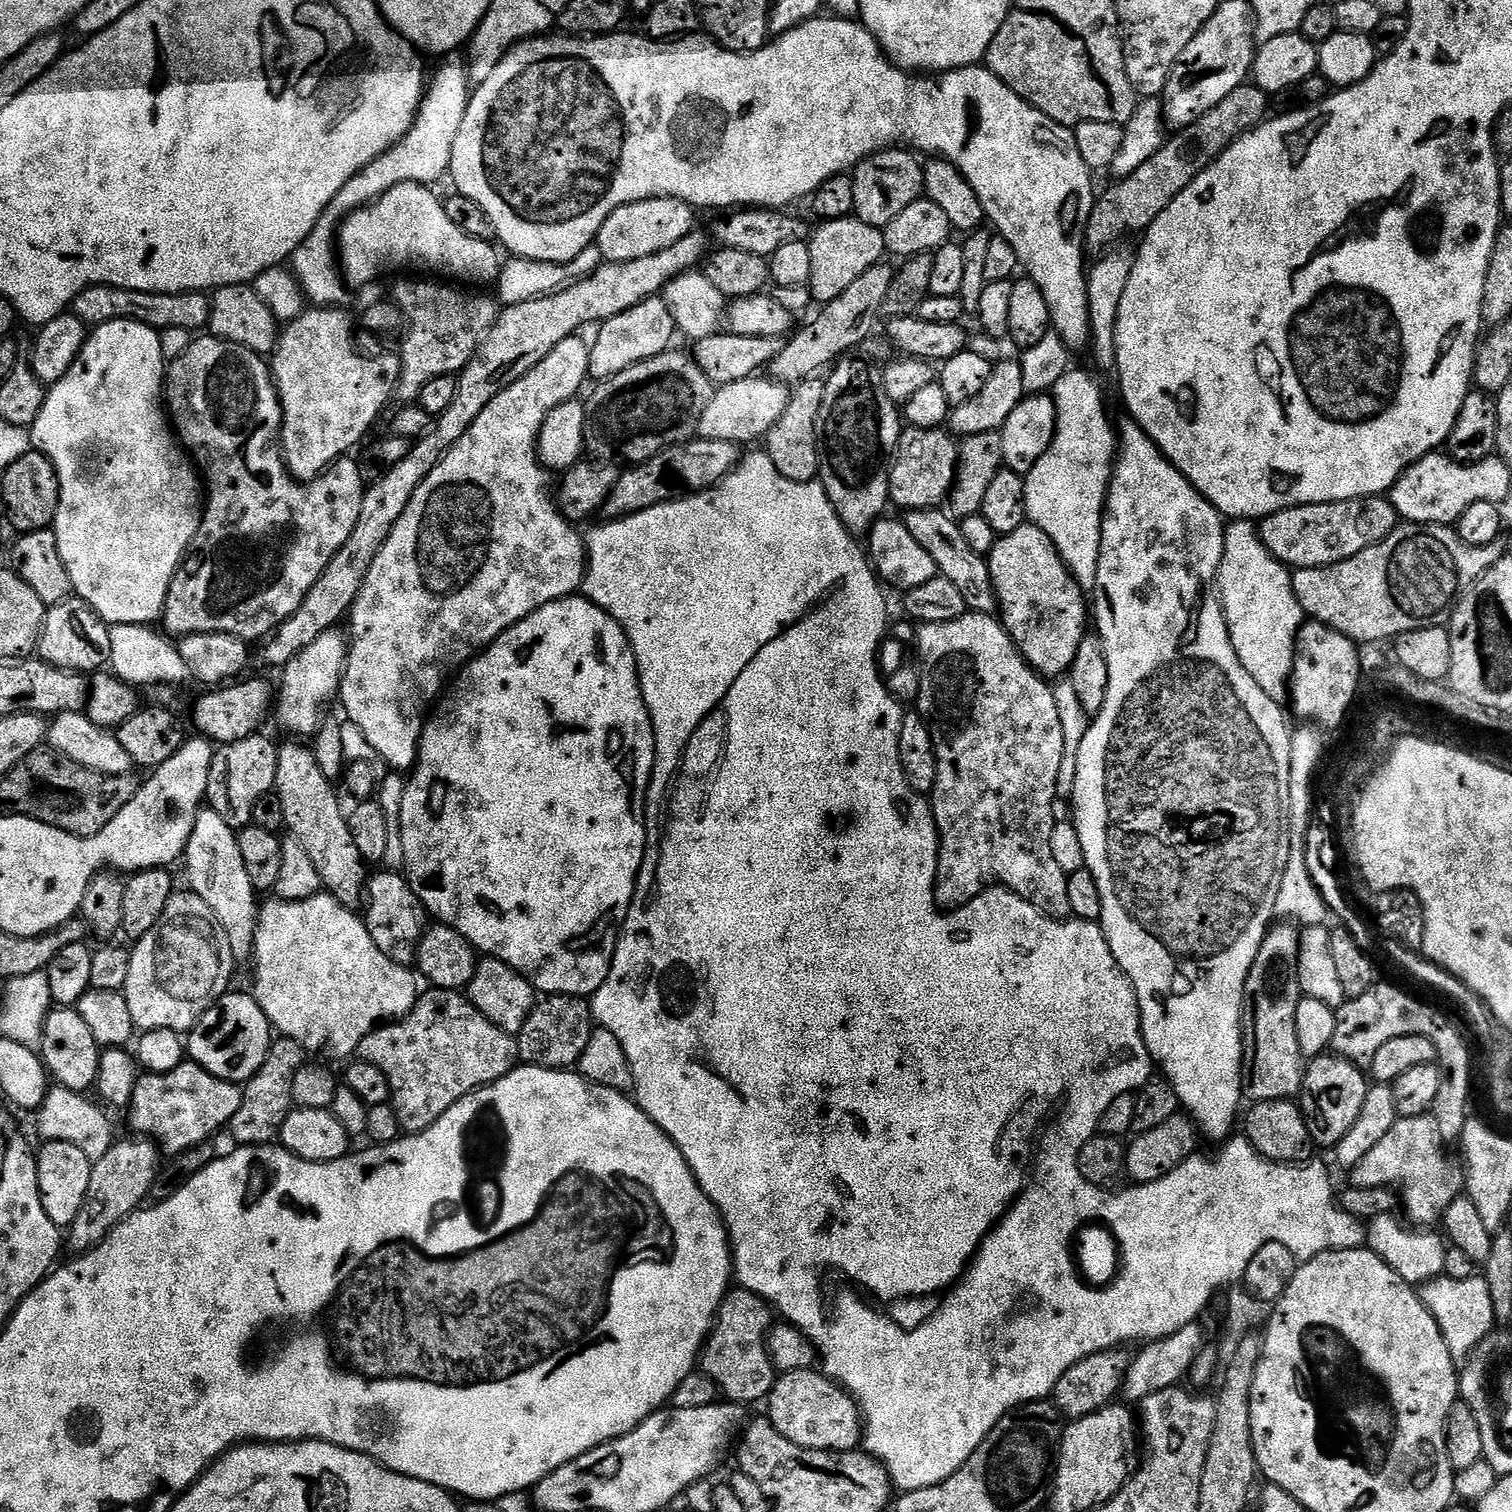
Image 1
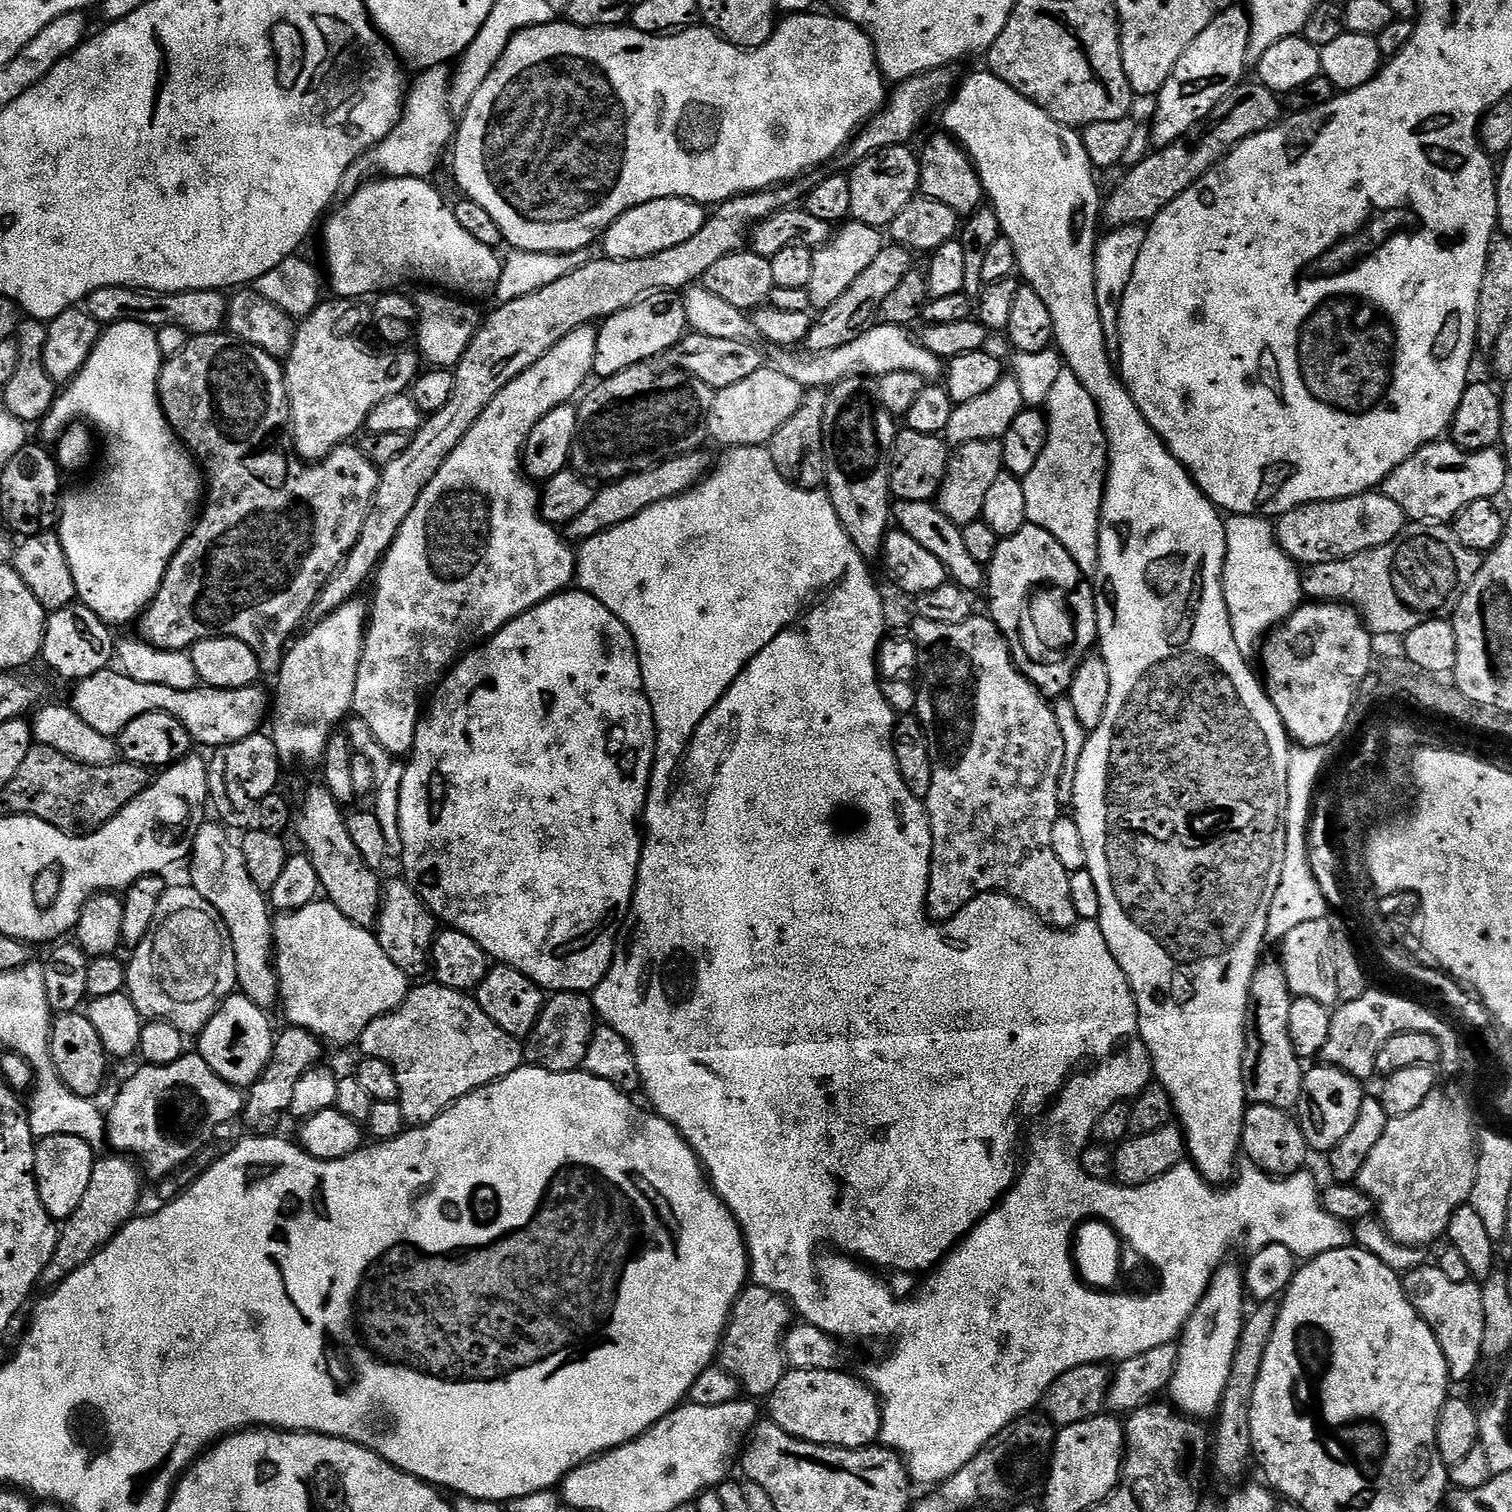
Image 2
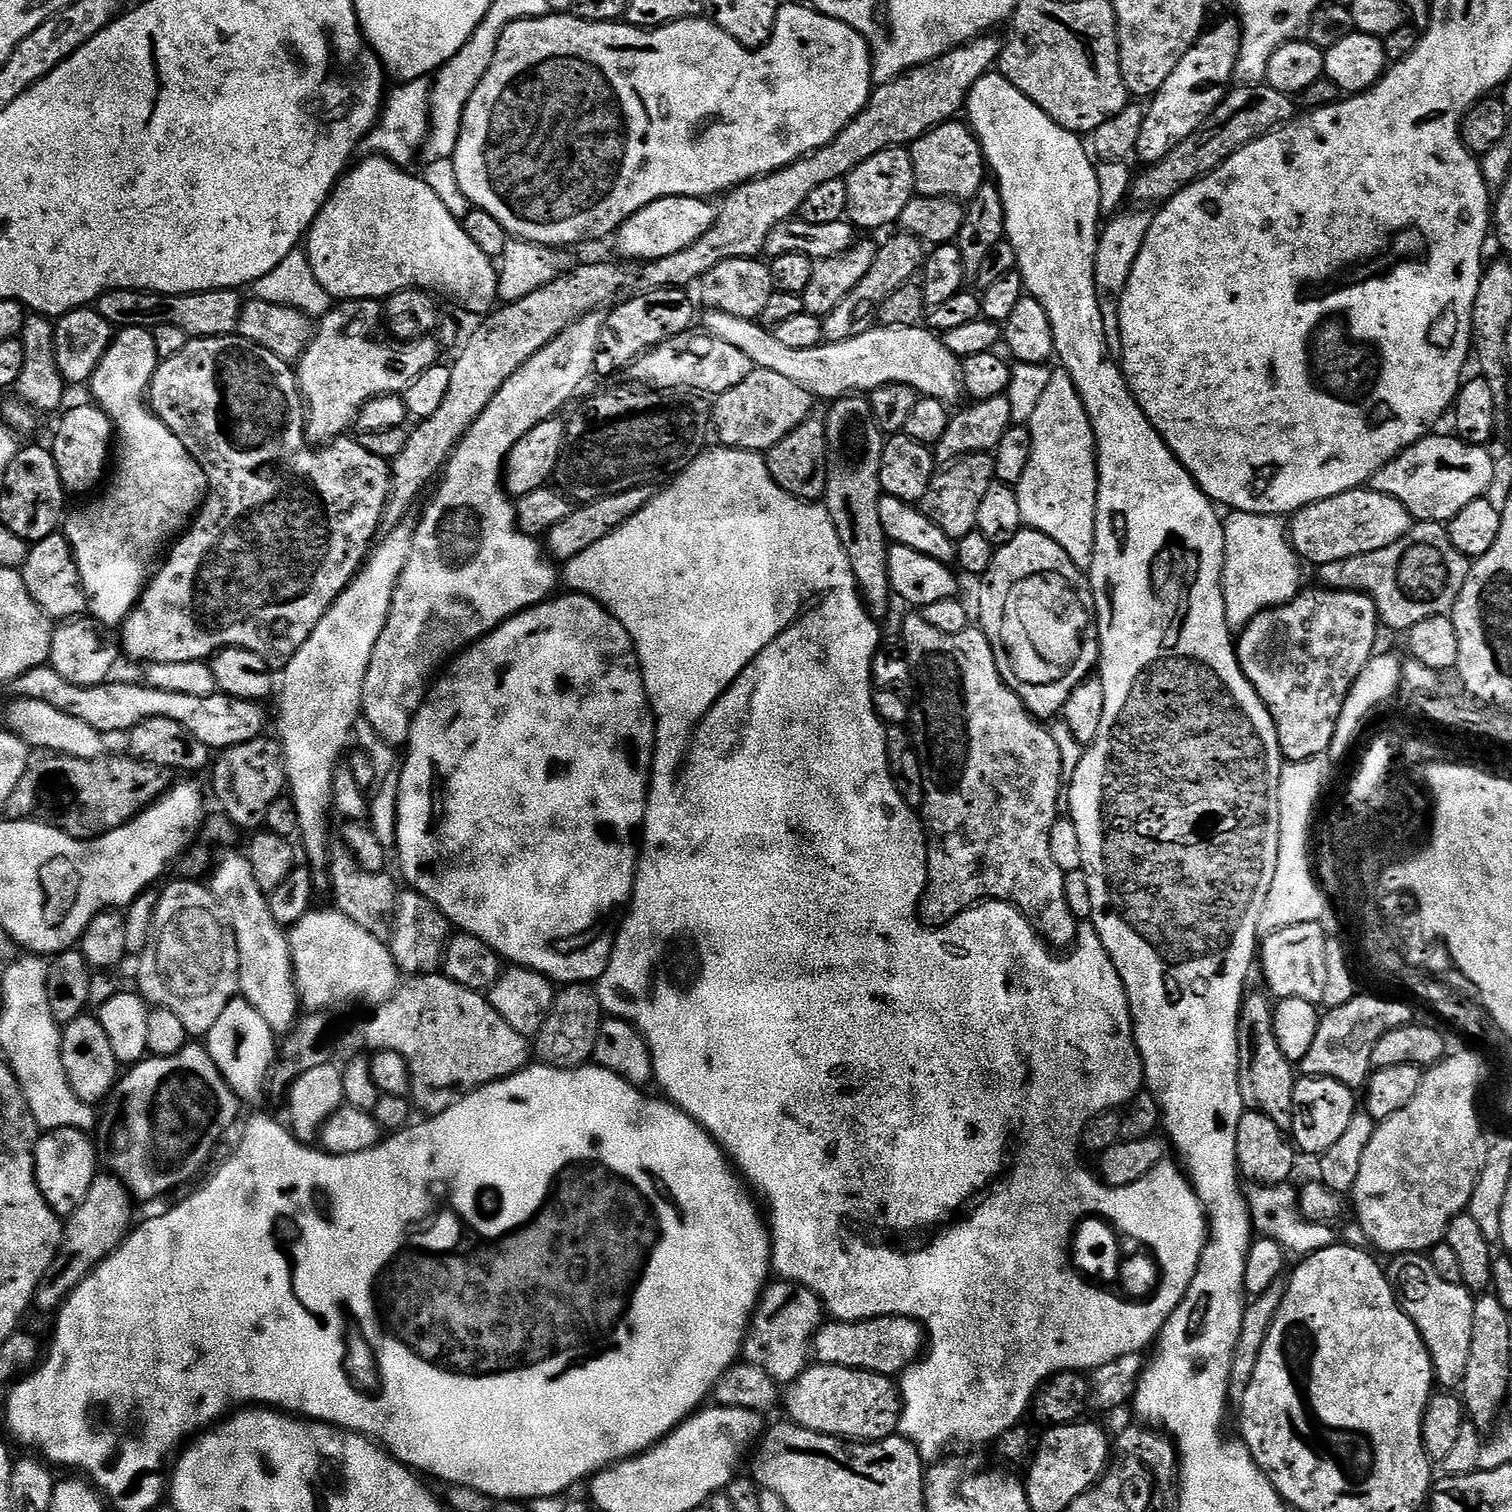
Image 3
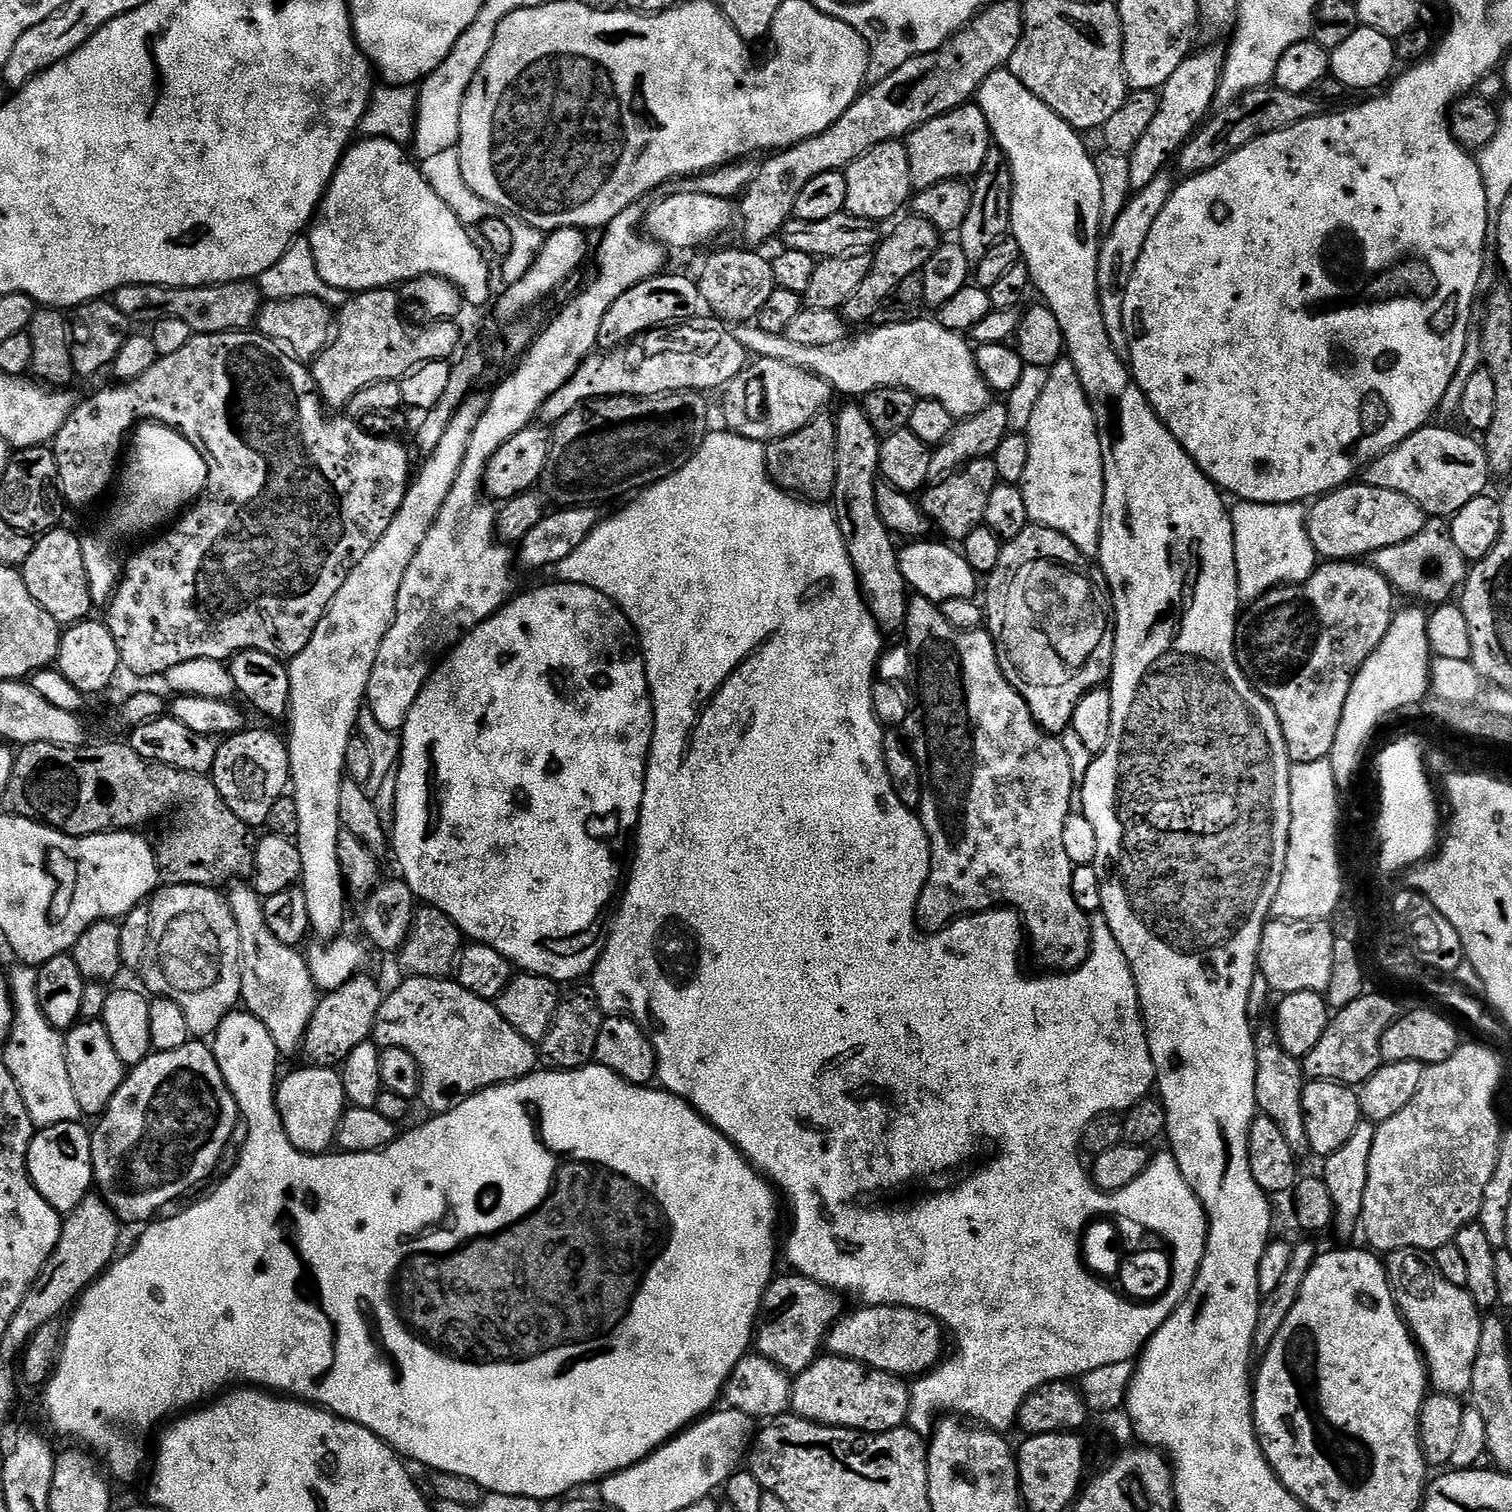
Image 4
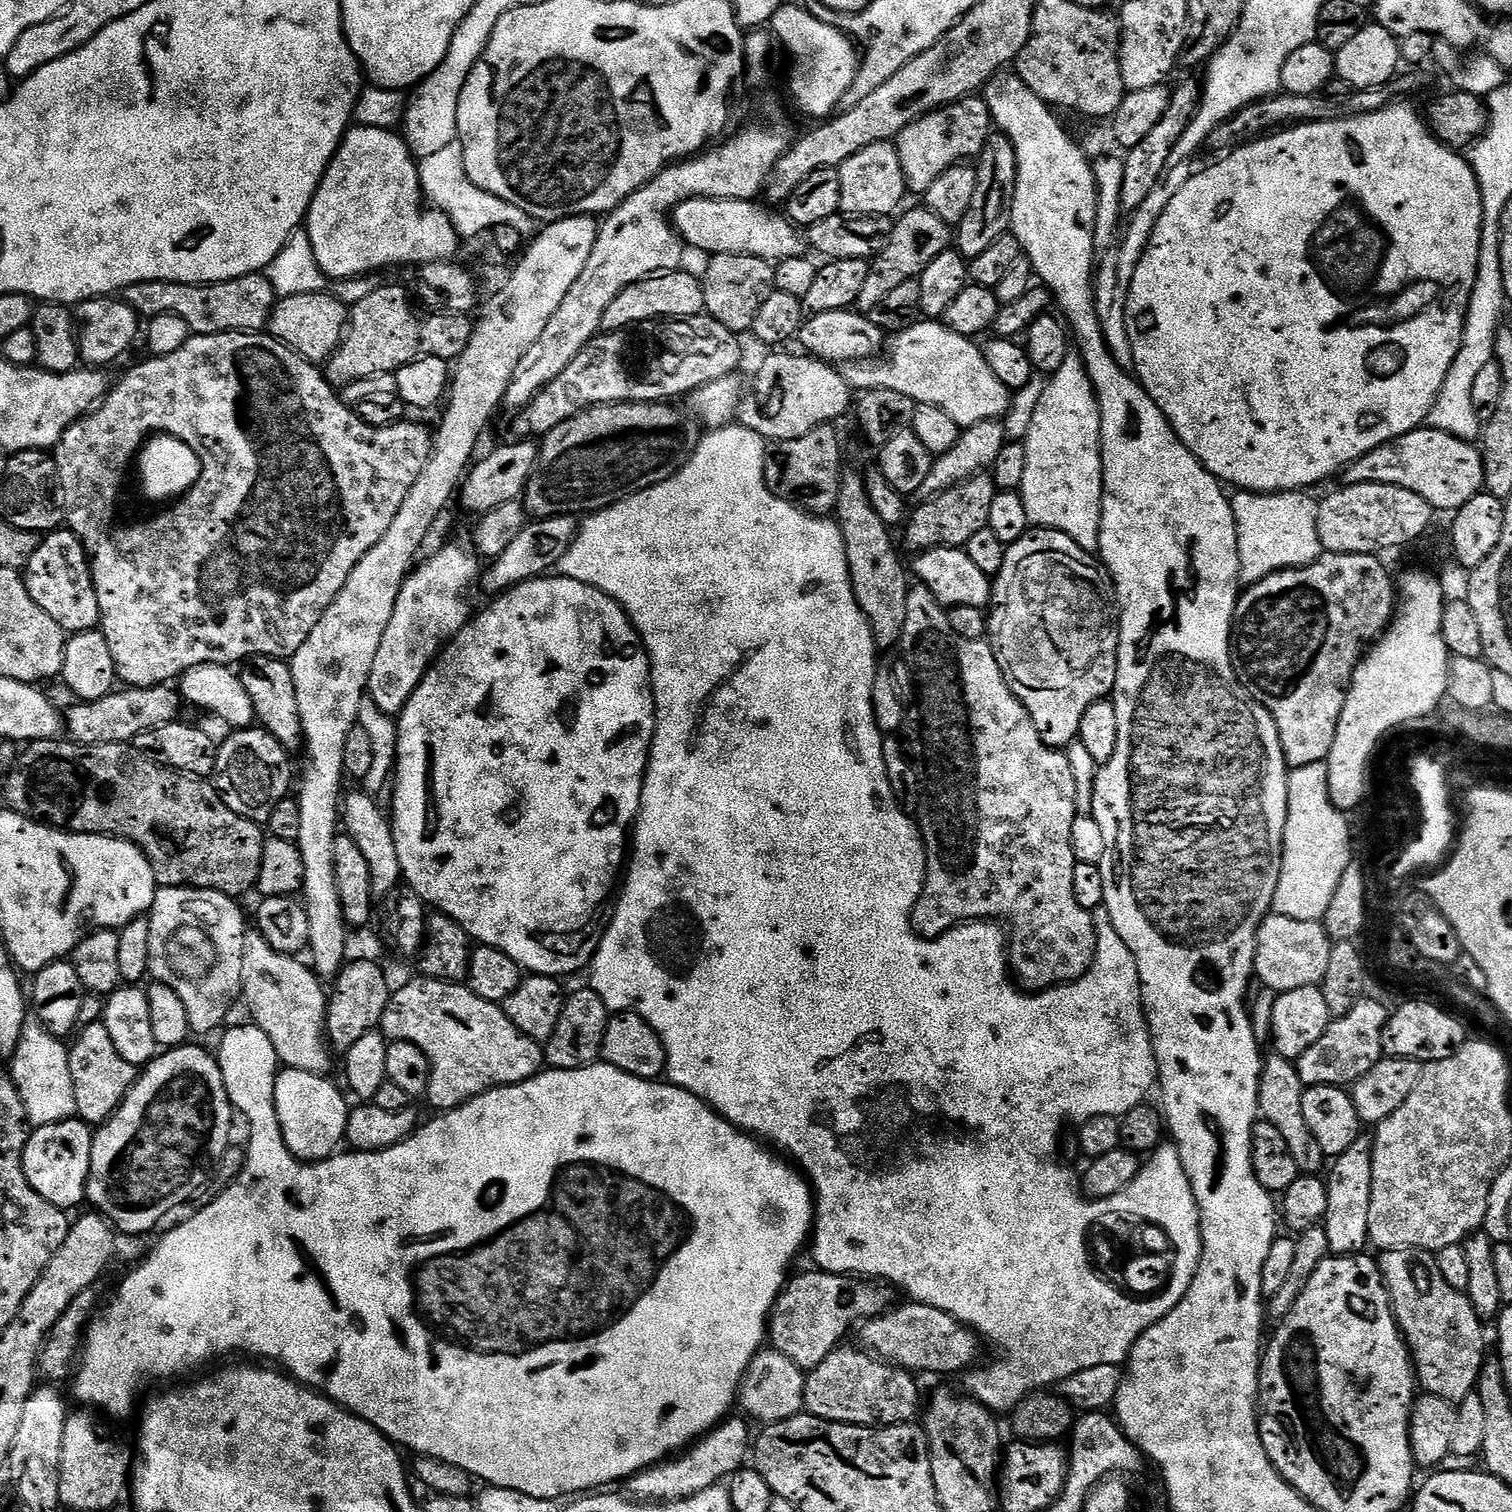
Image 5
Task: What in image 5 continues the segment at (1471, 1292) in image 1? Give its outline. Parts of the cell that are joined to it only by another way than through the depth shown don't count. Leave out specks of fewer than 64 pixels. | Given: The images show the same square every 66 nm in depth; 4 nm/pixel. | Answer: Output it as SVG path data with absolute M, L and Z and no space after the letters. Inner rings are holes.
M1388 1250L1383 1253L1384 1257L1379 1257L1380 1272L1384 1275L1384 1284L1388 1288L1388 1297L1392 1303L1392 1312L1396 1315L1396 1325L1400 1328L1400 1335L1404 1337L1404 1343L1408 1345L1409 1353L1412 1357L1412 1363L1416 1370L1416 1378L1419 1387L1423 1389L1427 1395L1437 1396L1438 1398L1446 1398L1451 1404L1459 1406L1466 1398L1466 1394L1470 1394L1476 1387L1476 1379L1480 1377L1480 1368L1484 1365L1486 1353L1484 1353L1484 1328L1485 1325L1478 1318L1478 1314L1474 1314L1474 1306L1467 1298L1467 1295L1458 1290L1454 1290L1447 1282L1446 1278L1442 1278L1442 1274L1438 1274L1438 1266L1436 1265L1436 1257L1431 1252L1417 1252L1415 1250Z

